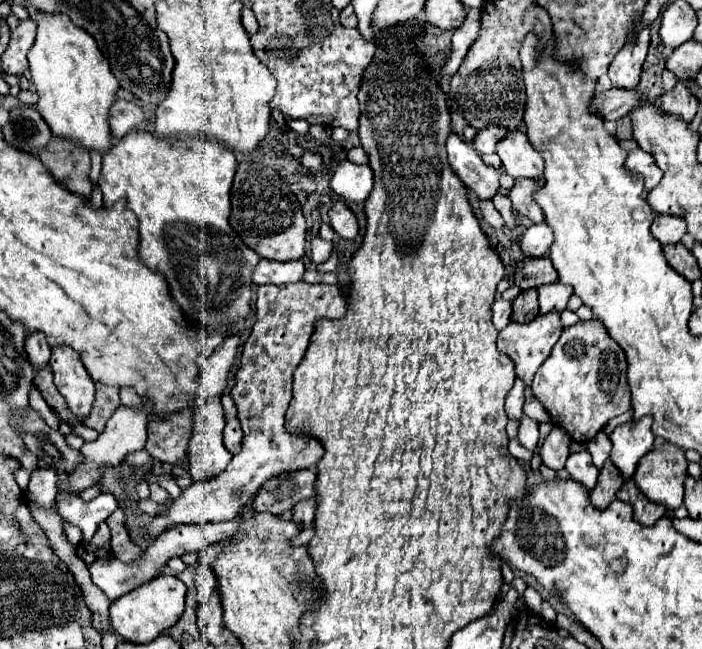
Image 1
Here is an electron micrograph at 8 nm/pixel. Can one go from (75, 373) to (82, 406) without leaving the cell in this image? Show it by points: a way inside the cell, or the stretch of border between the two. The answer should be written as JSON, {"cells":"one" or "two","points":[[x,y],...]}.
{"cells":"one","points":[[75,390]]}

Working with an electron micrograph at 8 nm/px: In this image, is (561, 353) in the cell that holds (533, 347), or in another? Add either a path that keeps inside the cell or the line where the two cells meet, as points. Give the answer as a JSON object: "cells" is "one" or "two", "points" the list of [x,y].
{"cells":"two","points":[[542,405],[533,395],[532,382],[536,372],[548,359],[548,356],[552,353],[552,348],[560,339],[563,327]]}

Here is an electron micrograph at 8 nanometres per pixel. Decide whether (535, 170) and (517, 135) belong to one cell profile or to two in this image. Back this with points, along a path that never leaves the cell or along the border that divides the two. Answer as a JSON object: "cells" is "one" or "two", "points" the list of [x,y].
{"cells":"one","points":[[532,170]]}

